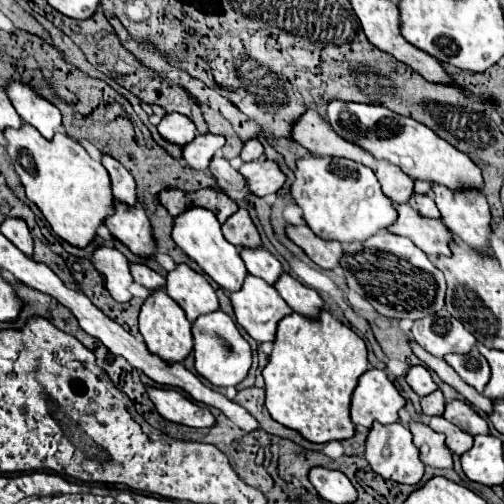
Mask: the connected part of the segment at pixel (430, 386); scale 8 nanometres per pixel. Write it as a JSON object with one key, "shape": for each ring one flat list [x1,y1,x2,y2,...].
{"shape":[[422,365,410,367,410,371,408,371,408,375,406,375,406,383,408,383,408,385,414,389,414,393,420,395,420,397,426,397,426,395,430,395,430,393,434,393,434,391,438,389,438,385,432,381,428,369,422,367]]}

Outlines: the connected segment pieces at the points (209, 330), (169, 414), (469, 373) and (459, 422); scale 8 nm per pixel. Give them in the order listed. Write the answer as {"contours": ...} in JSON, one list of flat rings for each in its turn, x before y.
{"contours":[[[208,313,204,317,198,317,192,325,194,333,194,359,196,359,196,371,208,379,216,387,230,387,244,381,250,365,252,365,252,351,248,341,240,335,236,323,224,313]],[[148,387,150,399,154,401,158,413,174,423,196,427,196,429,206,429,214,425,214,415,202,407,196,405,196,401,188,399,184,393,178,393,176,389,156,389]],[[476,347,470,349,466,355,458,355,458,353,446,355,444,361,462,377,464,383,472,385,478,393,484,391,490,379,490,367,488,367,488,361,480,355]],[[450,401,446,403,444,419,452,421,458,429,470,433,470,435,486,435,488,433,488,421,480,417,468,403,464,401]]]}

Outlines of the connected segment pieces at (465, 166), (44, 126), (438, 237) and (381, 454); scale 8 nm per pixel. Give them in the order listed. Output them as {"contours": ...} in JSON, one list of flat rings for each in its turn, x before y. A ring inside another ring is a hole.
{"contours":[[[334,99,328,105,328,121,336,129,336,133,340,133,340,137,368,149,374,157,392,161,412,179,422,179,428,183,436,181,440,185,448,185,450,189,460,189,462,183,472,187,482,187,484,183,480,169,466,153,458,151,454,145,438,137,432,129,428,129,420,121,396,115,394,111,382,105,366,105,352,101,348,103]],[[12,81,6,93,18,115,24,119,24,123,32,125,44,139,50,141,60,131,62,127,60,111,52,103,36,95,28,85]],[[400,203,394,207,398,211,398,219,386,229,388,233,412,239,432,261,438,255,452,253,448,247,452,235,448,229,444,229,444,223,440,219,428,219,416,213,408,203]],[[400,423,374,425,370,429,368,439,366,439,366,461,380,477,394,483,402,483,402,485,416,485,424,475,424,463,420,461,418,449,412,443,412,433]]]}

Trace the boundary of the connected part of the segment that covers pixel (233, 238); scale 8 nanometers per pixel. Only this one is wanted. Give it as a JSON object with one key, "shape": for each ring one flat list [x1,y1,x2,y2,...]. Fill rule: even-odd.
{"shape":[[238,209,224,225,222,225,226,241,230,241,236,247,248,247,258,249,260,247,260,235,254,227,250,215,246,209]]}

